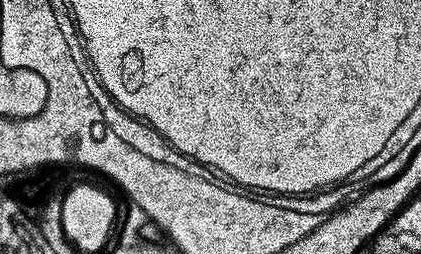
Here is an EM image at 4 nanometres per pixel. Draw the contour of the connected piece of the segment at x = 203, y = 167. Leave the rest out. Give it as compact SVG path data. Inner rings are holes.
M69 17L64 20L63 26L67 32L67 38L73 43L73 50L77 53L77 60L81 62L82 73L88 79L89 86L92 87L94 92L103 91L107 95L109 103L113 105L114 118L134 123L134 125L142 127L147 135L157 136L158 141L162 142L170 151L173 151L175 155L196 167L200 175L211 178L211 185L215 189L230 194L232 199L260 203L262 206L273 207L273 209L279 209L279 211L305 215L305 219L317 219L317 227L323 229L329 222L332 222L333 218L338 218L340 214L344 214L344 211L349 211L357 206L357 203L362 202L368 195L372 194L372 191L378 191L381 187L388 186L395 181L388 179L388 177L376 179L376 175L353 175L353 171L349 171L349 175L331 177L329 181L319 181L303 191L297 191L297 207L301 207L301 211L297 211L297 207L289 207L289 199L293 199L293 195L289 195L289 191L281 191L281 199L277 199L277 195L273 195L273 191L269 191L269 195L257 195L257 191L249 191L249 187L237 187L237 183L229 183L224 179L219 179L217 178L217 167L209 167L209 163L197 159L197 155L193 155L189 151L181 151L181 147L177 147L177 143L173 143L173 139L169 139L169 135L165 135L165 131L161 131L161 127L157 127L157 123L149 123L149 119L145 119L145 115L137 115L137 111L133 111L133 107L125 107L125 103L121 103L121 99L117 99L117 95L113 95L113 91L109 91L109 83L105 83L105 79L101 79L101 71L97 71L97 63L93 63L93 55L89 55L89 39L85 39L85 31L81 31L80 21L75 21Z

